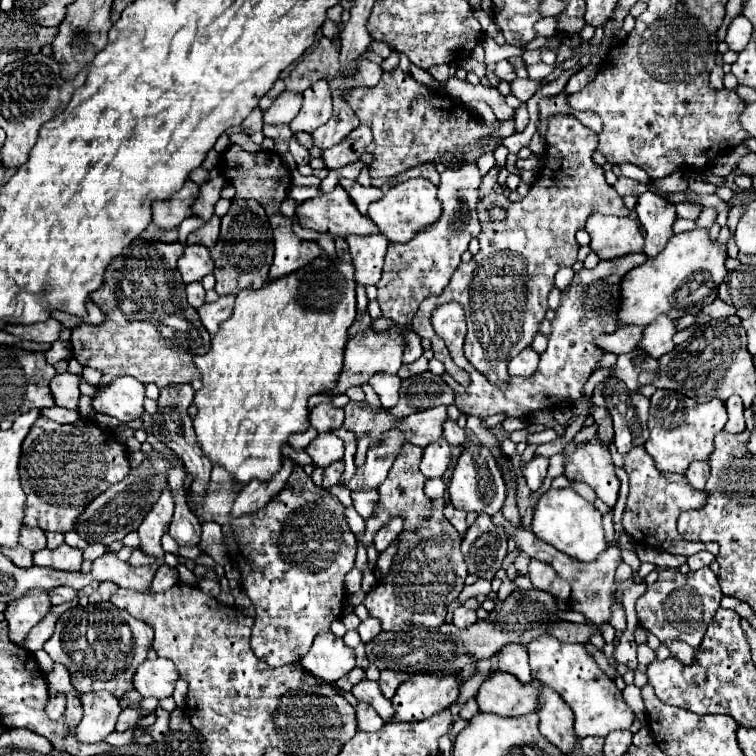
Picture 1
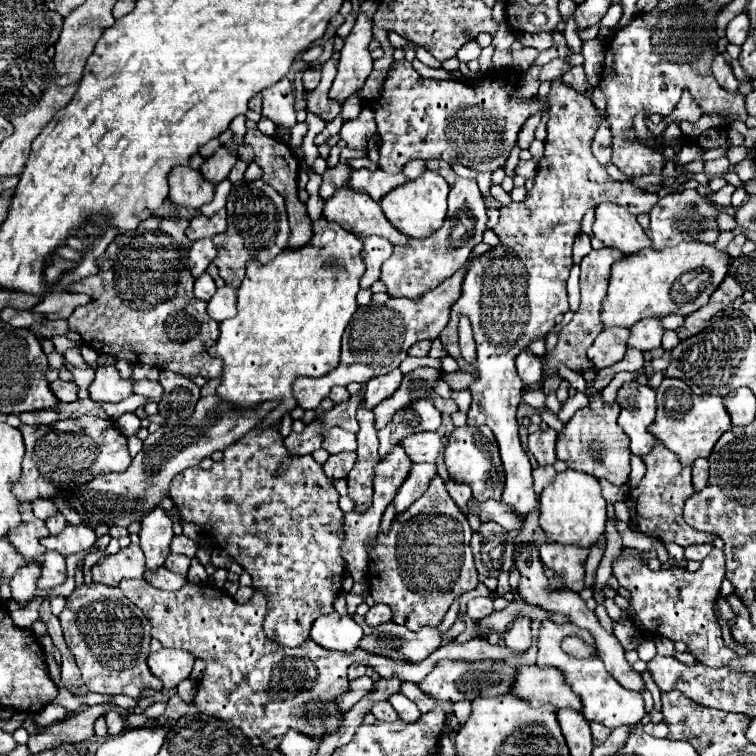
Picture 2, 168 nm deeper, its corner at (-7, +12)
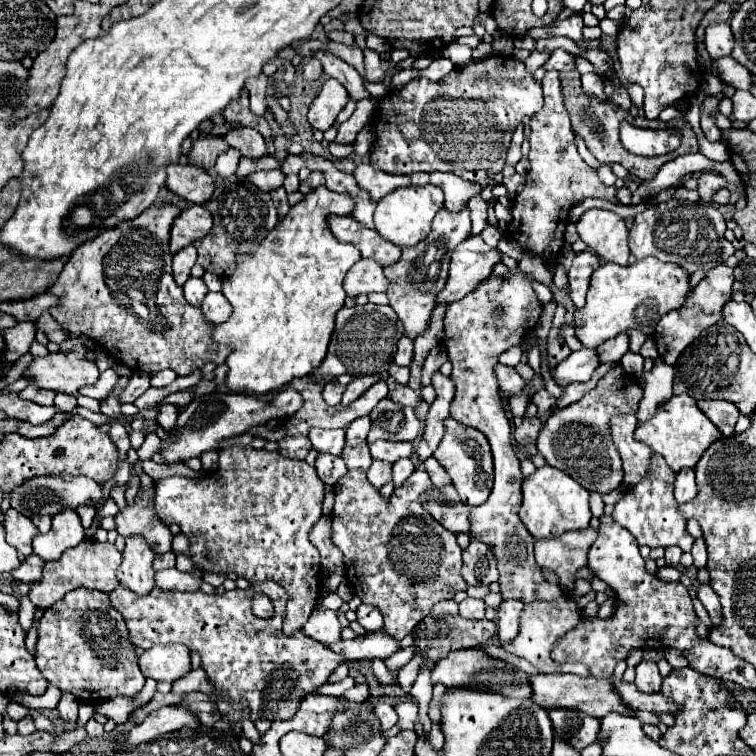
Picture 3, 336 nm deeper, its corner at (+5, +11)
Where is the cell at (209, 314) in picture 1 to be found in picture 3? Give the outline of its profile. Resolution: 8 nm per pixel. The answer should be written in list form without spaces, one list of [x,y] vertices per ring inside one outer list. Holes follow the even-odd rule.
[[[206,293],[202,301],[202,313],[208,323],[222,323],[230,317],[232,307],[222,293]]]

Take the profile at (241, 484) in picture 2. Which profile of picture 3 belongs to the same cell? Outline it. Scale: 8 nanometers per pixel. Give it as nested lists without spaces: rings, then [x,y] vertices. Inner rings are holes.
[[[252,445],[220,449],[218,469],[212,475],[194,477],[166,477],[156,483],[156,515],[164,525],[178,525],[190,539],[190,557],[202,571],[212,573],[236,573],[246,581],[272,579],[288,593],[284,633],[292,635],[310,617],[322,593],[322,569],[320,553],[308,541],[312,525],[322,517],[324,483],[318,479],[316,469],[306,461],[282,457],[278,451],[254,449]]]

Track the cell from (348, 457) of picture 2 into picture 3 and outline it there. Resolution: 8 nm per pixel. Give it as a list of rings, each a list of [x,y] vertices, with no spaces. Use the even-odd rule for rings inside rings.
[[[318,455],[316,469],[318,469],[318,477],[326,485],[334,485],[346,473],[344,459],[336,455]]]

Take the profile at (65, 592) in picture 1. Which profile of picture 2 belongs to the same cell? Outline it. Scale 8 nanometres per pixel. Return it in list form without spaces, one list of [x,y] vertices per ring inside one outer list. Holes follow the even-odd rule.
[[[48,550],[42,560],[42,574],[38,578],[40,590],[50,590],[54,586],[60,586],[66,580],[66,558],[58,552]]]

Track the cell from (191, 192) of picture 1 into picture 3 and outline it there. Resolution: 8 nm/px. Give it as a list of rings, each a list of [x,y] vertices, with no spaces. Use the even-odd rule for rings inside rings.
[[[168,165],[166,173],[166,187],[190,203],[204,203],[214,191],[212,175],[194,165]]]

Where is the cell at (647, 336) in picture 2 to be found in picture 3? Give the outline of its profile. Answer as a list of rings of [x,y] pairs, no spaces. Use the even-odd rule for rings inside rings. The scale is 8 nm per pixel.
[[[620,333],[608,341],[604,341],[598,347],[598,355],[600,355],[600,363],[608,363],[608,361],[620,361],[622,355],[628,351],[628,333]]]

